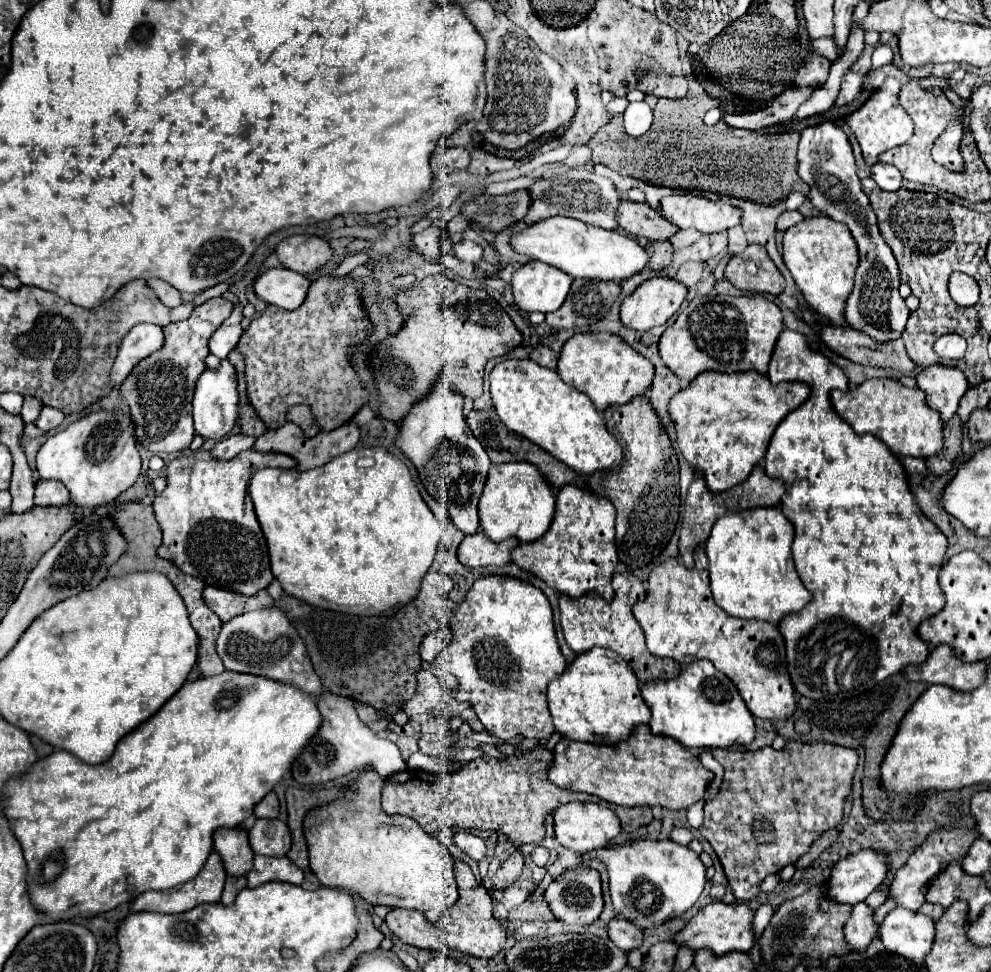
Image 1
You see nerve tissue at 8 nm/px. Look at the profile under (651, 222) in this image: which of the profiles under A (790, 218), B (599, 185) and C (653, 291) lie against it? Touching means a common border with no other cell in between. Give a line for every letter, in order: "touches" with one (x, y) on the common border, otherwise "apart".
A: apart
B: touches (615, 214)
C: apart

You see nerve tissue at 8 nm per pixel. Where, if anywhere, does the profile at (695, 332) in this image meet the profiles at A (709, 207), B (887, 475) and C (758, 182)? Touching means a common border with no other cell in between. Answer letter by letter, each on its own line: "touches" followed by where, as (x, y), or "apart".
A: apart
B: touches (773, 350)
C: apart

